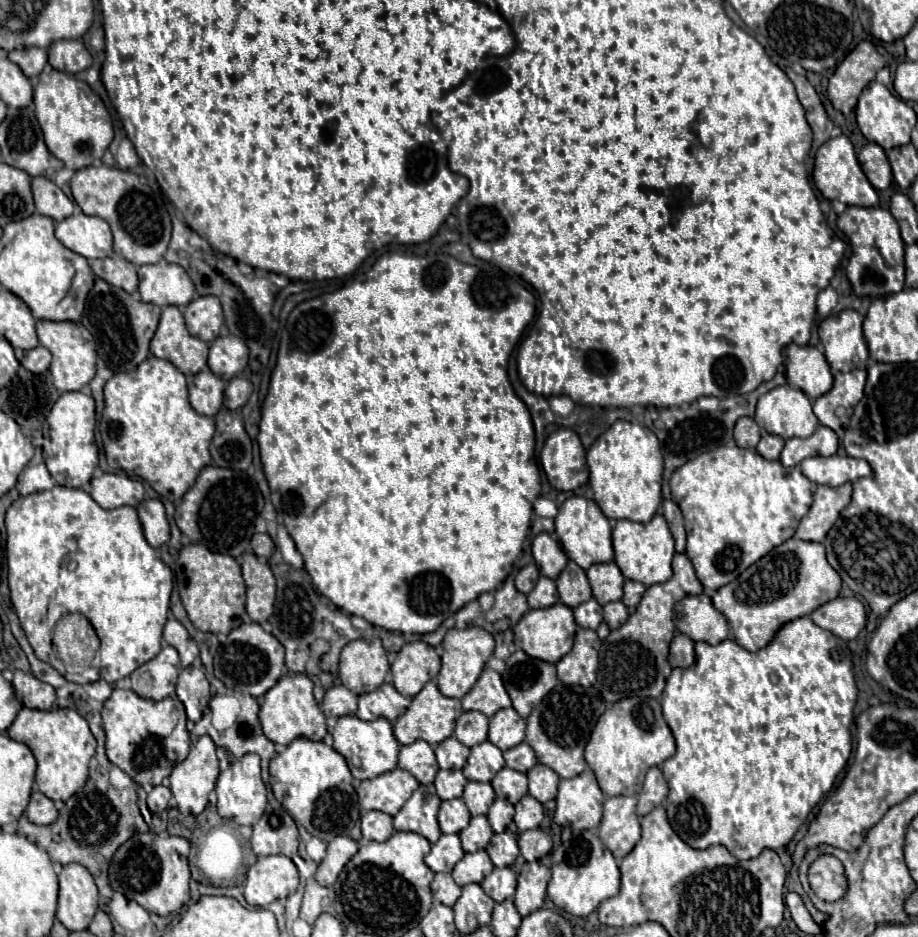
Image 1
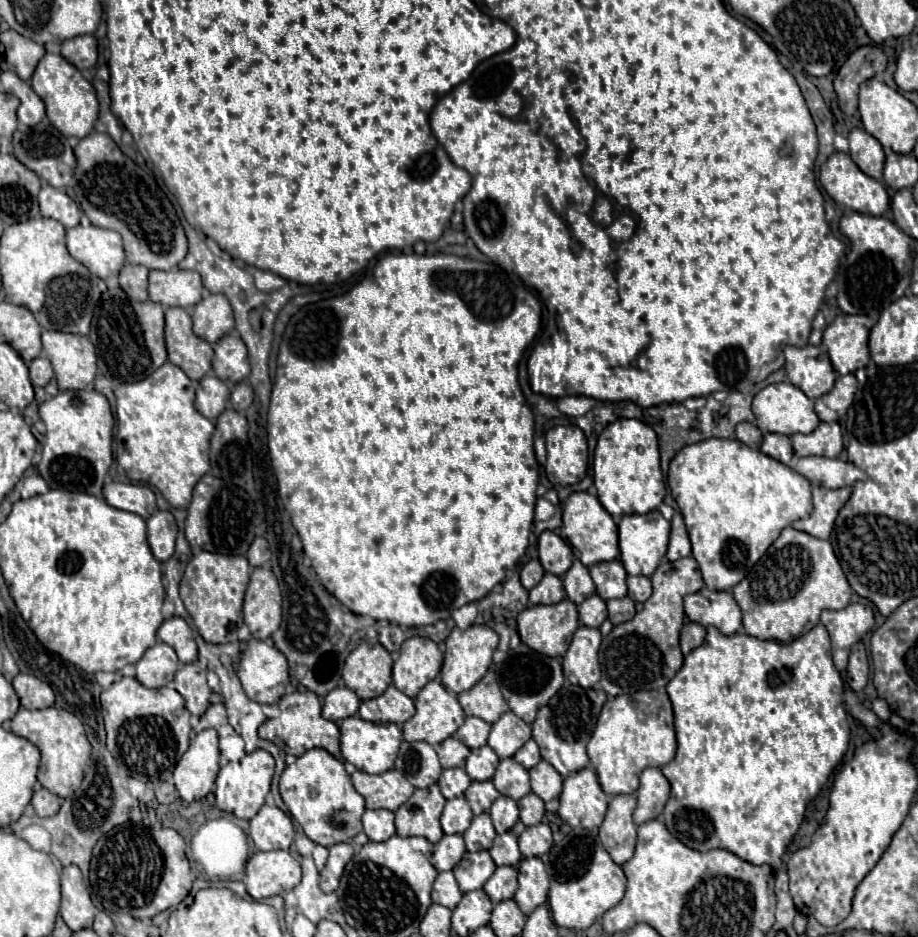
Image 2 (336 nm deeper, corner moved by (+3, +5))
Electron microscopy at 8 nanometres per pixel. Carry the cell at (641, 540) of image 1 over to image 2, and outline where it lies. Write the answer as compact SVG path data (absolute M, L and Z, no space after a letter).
M653 510L649 514L629 514L623 516L619 522L619 550L621 550L621 562L625 570L633 576L651 576L661 558L667 552L667 542L669 542L669 520L661 516L659 510Z

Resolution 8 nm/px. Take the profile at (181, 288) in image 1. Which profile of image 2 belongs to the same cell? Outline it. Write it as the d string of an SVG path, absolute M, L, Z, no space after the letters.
M151 270L149 272L149 298L165 308L169 306L195 306L201 300L201 276L191 270Z

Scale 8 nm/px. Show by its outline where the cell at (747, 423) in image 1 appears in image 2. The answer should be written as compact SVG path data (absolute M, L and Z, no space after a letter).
M741 422L741 424L737 424L737 428L735 428L735 436L737 436L739 442L747 444L747 446L753 448L753 450L759 450L761 440L763 440L761 430L759 430L755 424L749 424L749 422Z

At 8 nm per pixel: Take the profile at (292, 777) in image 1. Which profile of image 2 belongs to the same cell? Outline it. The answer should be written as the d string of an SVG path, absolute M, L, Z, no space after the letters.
M311 748L303 756L299 756L293 764L289 764L279 778L279 792L281 792L281 798L283 798L289 814L299 822L303 832L315 844L329 848L329 846L339 844L339 842L351 842L363 830L361 816L363 816L363 810L365 810L365 798L353 788L351 776L347 776L343 762L337 760L333 754L329 754L323 748Z

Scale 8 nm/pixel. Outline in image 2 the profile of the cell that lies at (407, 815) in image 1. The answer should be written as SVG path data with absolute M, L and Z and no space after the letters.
M437 784L427 790L415 790L413 796L395 812L395 826L399 836L423 836L429 842L439 842L443 836L439 816L443 812L445 798Z

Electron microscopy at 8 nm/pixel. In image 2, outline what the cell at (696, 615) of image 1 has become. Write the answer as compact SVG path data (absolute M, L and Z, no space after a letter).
M701 588L685 596L685 614L701 626L715 626L721 634L735 634L741 628L741 610L731 592Z

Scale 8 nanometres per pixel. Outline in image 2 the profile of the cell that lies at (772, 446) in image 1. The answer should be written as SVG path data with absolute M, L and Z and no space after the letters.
M765 434L761 452L783 464L789 464L789 460L793 458L793 448L791 448L789 436L783 436L783 434Z

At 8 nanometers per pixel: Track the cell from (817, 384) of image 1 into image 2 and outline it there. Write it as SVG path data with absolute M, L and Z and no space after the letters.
M807 344L803 348L797 348L797 346L785 348L785 370L787 370L791 384L801 388L809 398L819 398L819 396L827 394L833 388L835 378L837 378L825 348L823 346L811 346L811 344Z

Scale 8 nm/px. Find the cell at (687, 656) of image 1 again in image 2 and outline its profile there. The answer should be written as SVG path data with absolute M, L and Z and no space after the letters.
M687 622L681 628L681 652L687 656L693 648L697 648L705 640L705 628L693 622Z

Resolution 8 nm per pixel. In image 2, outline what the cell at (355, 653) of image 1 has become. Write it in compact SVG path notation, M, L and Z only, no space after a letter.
M361 642L345 660L345 686L361 700L375 698L391 684L391 666L391 654L381 644Z

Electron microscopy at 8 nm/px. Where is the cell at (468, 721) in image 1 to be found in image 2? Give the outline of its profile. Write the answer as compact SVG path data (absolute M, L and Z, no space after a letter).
M469 716L469 718L465 718L463 726L455 732L455 738L459 738L469 748L481 748L487 744L489 730L491 730L491 726L485 720L481 720L477 716Z

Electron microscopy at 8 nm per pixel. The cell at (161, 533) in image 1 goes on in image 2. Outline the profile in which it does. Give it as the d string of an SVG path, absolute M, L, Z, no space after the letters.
M157 510L147 518L147 540L151 552L159 562L165 562L173 554L175 538L177 538L177 524L171 512Z

